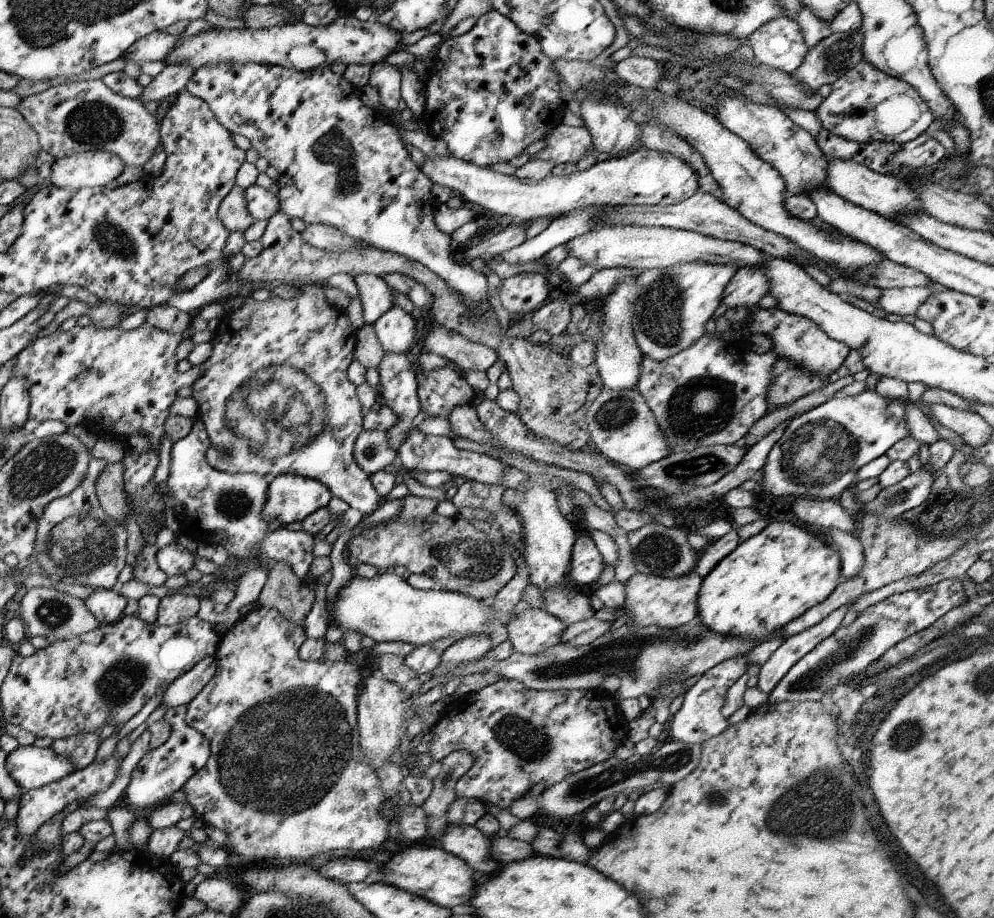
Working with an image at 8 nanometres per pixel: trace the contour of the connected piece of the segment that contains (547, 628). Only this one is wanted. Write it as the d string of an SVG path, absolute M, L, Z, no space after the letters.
M523 604L517 606L513 618L505 622L507 640L511 640L513 652L521 656L541 654L557 646L565 626L565 622L551 616L543 608L533 610Z

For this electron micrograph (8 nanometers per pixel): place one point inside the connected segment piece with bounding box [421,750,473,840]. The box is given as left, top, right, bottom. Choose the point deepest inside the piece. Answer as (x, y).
(457, 763)

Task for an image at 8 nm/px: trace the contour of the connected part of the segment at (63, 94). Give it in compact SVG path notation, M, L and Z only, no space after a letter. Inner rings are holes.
M83 80L83 82L67 82L61 86L53 86L41 94L23 98L17 112L21 112L25 122L31 124L31 128L35 130L41 144L41 152L51 154L55 160L69 158L81 152L105 150L105 152L113 152L113 156L119 156L119 160L123 160L125 166L143 166L147 164L147 160L161 142L159 122L155 120L155 116L149 114L139 100L123 98L115 94L111 88L107 88L107 84L103 84L103 80L87 80L87 82Z

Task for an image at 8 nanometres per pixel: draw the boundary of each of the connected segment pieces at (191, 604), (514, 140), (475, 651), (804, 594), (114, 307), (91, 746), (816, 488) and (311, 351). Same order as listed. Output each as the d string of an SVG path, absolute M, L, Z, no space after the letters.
M171 594L171 596L163 596L159 600L159 608L157 608L157 626L175 626L181 624L189 618L195 618L199 608L199 598L195 596L185 596L185 594Z
M491 10L481 16L469 32L447 38L441 44L431 68L427 70L429 76L423 82L425 112L419 120L425 122L431 136L447 144L451 156L457 160L473 162L481 168L489 168L497 162L509 162L513 156L521 156L521 150L531 142L543 140L561 124L565 102L559 96L557 76L553 70L549 56L543 54L535 36L521 32L507 16Z
M467 636L463 640L457 640L449 648L445 648L441 656L443 666L457 666L457 664L467 664L471 660L481 660L491 648L489 636Z
M789 522L769 524L757 536L741 542L701 580L695 622L701 622L705 630L715 632L717 636L735 638L747 644L759 644L765 638L781 634L781 630L789 622L803 616L809 608L825 602L829 594L837 588L835 580L841 572L839 564L841 564L839 552L831 550L827 540L811 536L797 524L795 526Z
M71 300L63 310L59 310L53 318L53 322L59 326L63 320L67 318L79 318L83 314L87 314L91 318L91 324L95 328L115 328L119 326L121 322L121 316L123 316L123 306L115 304L115 302L99 302L95 308L89 308L87 304L83 302L77 302L77 300Z
M99 732L79 734L67 740L55 740L51 744L51 750L57 756L65 756L71 762L73 772L81 772L95 760L95 754L99 750Z
M873 390L841 400L835 396L791 418L759 470L757 482L761 490L769 492L769 496L837 500L845 488L857 482L855 474L859 468L877 460L895 442L909 436L903 416L905 406L907 404L887 400Z
M299 286L301 296L293 298L293 300L283 300L283 298L269 298L265 302L255 302L253 298L245 298L245 302L235 308L233 312L227 312L225 316L221 316L219 320L215 320L215 326L211 328L213 338L211 338L211 354L209 358L203 362L203 372L201 376L193 382L193 386L189 386L189 390L185 392L189 398L195 400L197 404L197 418L203 422L203 428L207 432L209 438L209 448L205 452L205 460L211 468L225 472L225 474L259 474L263 478L277 478L277 476L285 476L285 474L293 474L293 476L303 476L309 480L317 480L321 482L333 498L343 500L351 510L359 510L363 516L371 516L381 504L383 500L379 500L373 484L369 482L369 474L363 472L355 458L353 458L353 444L357 440L357 436L363 430L363 414L361 414L361 406L357 402L355 396L355 388L349 380L347 380L347 368L349 364L355 360L355 346L357 346L357 334L353 324L349 322L345 310L339 310L335 306L329 306L325 302L323 290L325 286Z

